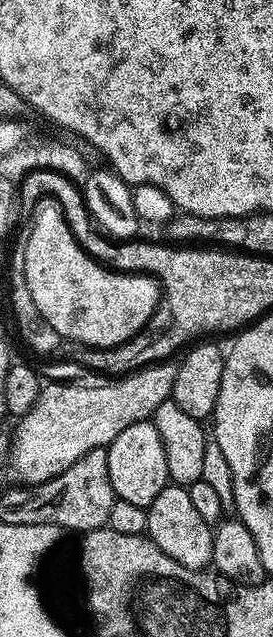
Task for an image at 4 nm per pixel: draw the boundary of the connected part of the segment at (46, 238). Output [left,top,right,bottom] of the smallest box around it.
[21,199,161,348]

